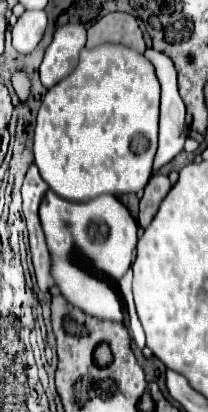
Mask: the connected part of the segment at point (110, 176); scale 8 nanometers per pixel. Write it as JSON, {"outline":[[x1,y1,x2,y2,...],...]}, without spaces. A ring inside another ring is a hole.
{"outline":[[121,44,83,50,77,68,43,96,35,126,35,164,49,188,71,202,87,202,103,194,141,194,153,172,157,150,159,82,151,62]]}

